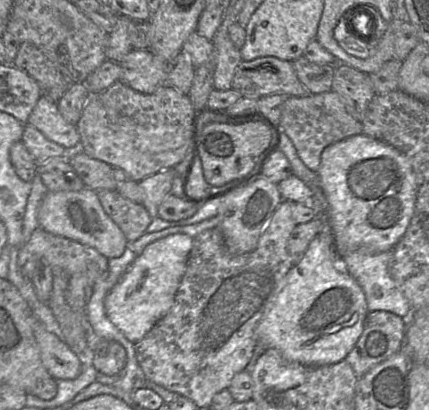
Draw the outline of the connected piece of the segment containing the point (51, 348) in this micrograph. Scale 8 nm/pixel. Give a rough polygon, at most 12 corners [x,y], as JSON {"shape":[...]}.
{"shape":[[38,321],[41,360],[55,379],[75,379],[80,358]]}

